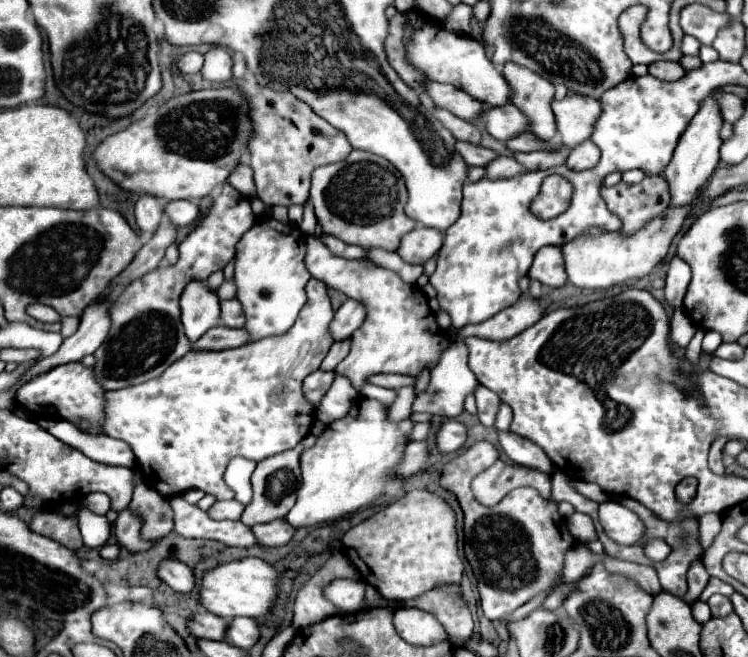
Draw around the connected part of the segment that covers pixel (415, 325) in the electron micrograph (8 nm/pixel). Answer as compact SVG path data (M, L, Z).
M315 235L307 237L305 267L313 279L321 279L327 287L359 299L367 307L367 319L351 335L349 355L335 367L335 373L347 377L357 391L375 373L405 373L417 377L425 367L435 367L441 359L441 351L451 345L449 335L437 325L423 289L405 283L395 271L377 267L371 261L337 257Z

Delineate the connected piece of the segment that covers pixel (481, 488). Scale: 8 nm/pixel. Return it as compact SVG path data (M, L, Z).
M495 461L487 471L477 475L471 487L477 501L487 507L499 503L509 491L517 487L533 487L543 499L551 499L551 475L503 461Z

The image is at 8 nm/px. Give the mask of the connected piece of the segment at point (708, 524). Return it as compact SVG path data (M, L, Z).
M707 513L707 515L699 517L699 545L701 545L703 553L711 547L711 543L715 541L715 535L719 535L721 521L723 521L723 517L719 513Z

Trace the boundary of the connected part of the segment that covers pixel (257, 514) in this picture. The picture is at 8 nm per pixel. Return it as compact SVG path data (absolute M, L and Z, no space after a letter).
M309 434L305 439L301 440L295 449L287 451L287 453L281 453L281 455L273 455L265 461L261 461L253 473L253 501L245 507L243 511L243 517L241 521L247 525L247 527L253 527L253 525L259 525L259 523L271 523L275 519L283 519L289 509L295 505L295 491L299 489L299 483L301 483L301 469L299 469L299 455L305 447L313 447L317 438Z

